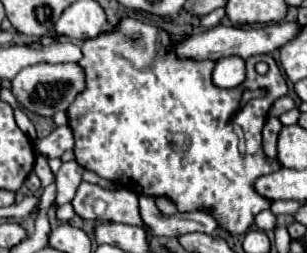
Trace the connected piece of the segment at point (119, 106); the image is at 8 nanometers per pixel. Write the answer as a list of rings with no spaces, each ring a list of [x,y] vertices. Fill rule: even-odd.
[[[120,17],[118,25],[112,27],[110,31],[104,31],[100,33],[98,37],[94,39],[86,39],[82,43],[82,59],[78,61],[78,65],[84,69],[84,91],[78,93],[76,101],[68,107],[68,125],[74,133],[74,155],[76,155],[76,163],[82,165],[84,169],[90,169],[94,173],[98,173],[100,177],[112,181],[112,183],[118,183],[126,189],[132,189],[134,193],[138,195],[152,195],[152,197],[168,197],[170,201],[174,201],[174,205],[178,207],[178,211],[210,211],[210,215],[214,215],[214,219],[220,223],[222,229],[234,233],[234,235],[242,235],[246,233],[246,229],[252,225],[254,221],[254,215],[268,209],[270,207],[270,201],[256,195],[254,191],[254,179],[260,177],[260,175],[268,175],[268,173],[274,173],[276,169],[280,169],[280,163],[278,161],[272,161],[266,157],[264,149],[262,149],[262,129],[264,129],[264,121],[268,119],[268,111],[272,107],[272,103],[286,95],[288,87],[286,87],[286,81],[276,65],[276,61],[270,57],[270,55],[256,55],[256,57],[250,57],[248,59],[248,77],[244,79],[244,85],[238,85],[236,89],[216,89],[216,85],[212,85],[212,65],[216,65],[214,61],[180,61],[180,57],[176,57],[176,53],[172,53],[172,35],[166,31],[166,29],[160,29],[160,27],[154,27],[154,25],[148,25],[140,19],[132,19],[132,17]],[[258,61],[266,61],[270,71],[266,75],[260,75],[256,73],[254,65]],[[244,89],[264,89],[266,95],[264,97],[258,97],[258,99],[250,99],[246,105],[240,105],[240,99],[242,99],[242,93]]]

